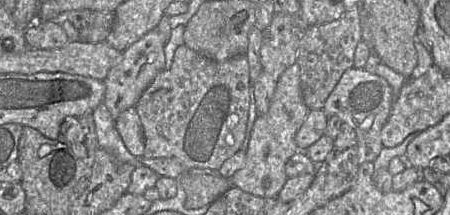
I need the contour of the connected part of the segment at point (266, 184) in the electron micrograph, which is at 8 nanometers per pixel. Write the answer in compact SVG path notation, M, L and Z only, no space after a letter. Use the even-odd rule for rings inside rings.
M295 63L279 77L268 112L257 116L246 150L245 165L229 178L232 185L258 197L277 198L288 179L285 165L298 152L295 135L309 111L301 90L300 67Z

